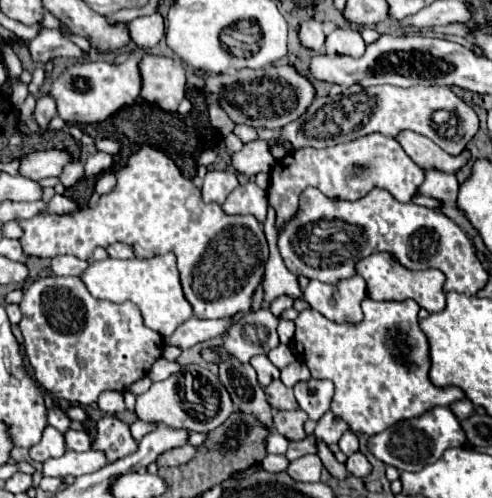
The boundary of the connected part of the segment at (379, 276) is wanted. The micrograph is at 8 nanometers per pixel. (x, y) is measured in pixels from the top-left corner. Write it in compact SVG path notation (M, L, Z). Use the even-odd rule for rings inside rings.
M373 253L357 263L357 275L361 275L367 281L367 289L369 289L367 295L375 301L413 299L419 303L419 307L427 309L429 313L437 313L445 307L445 293L443 293L445 275L439 269L411 271L405 269L391 253Z

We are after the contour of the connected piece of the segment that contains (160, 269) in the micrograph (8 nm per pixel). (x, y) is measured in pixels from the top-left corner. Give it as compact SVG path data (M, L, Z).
M173 253L157 255L151 259L133 257L127 261L113 259L113 257L107 257L103 261L91 259L89 269L85 269L85 273L81 273L79 279L85 283L89 293L97 299L107 299L113 303L123 303L123 301L135 303L143 315L145 325L149 329L159 331L163 337L171 335L177 329L177 325L193 317L193 307L189 305L181 289Z

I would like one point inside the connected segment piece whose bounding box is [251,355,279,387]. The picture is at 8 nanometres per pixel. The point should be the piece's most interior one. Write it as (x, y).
(264, 367)

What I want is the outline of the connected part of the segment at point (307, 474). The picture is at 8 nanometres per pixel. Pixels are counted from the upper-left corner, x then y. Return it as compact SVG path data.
M313 453L313 455L305 455L305 457L299 457L297 461L289 463L287 473L297 481L319 481L321 469L323 469L323 463Z

